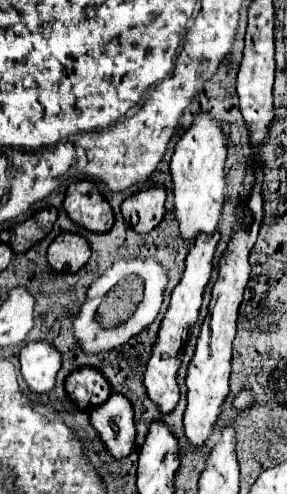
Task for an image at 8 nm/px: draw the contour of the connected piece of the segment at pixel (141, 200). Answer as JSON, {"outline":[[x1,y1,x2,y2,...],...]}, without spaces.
{"outline":[[151,185,149,189,143,189,131,197,127,197,121,205,123,217,129,221,131,213,139,213,139,223,133,225,137,233,147,233,153,227,157,227,165,215,165,199,167,191,163,185]]}

